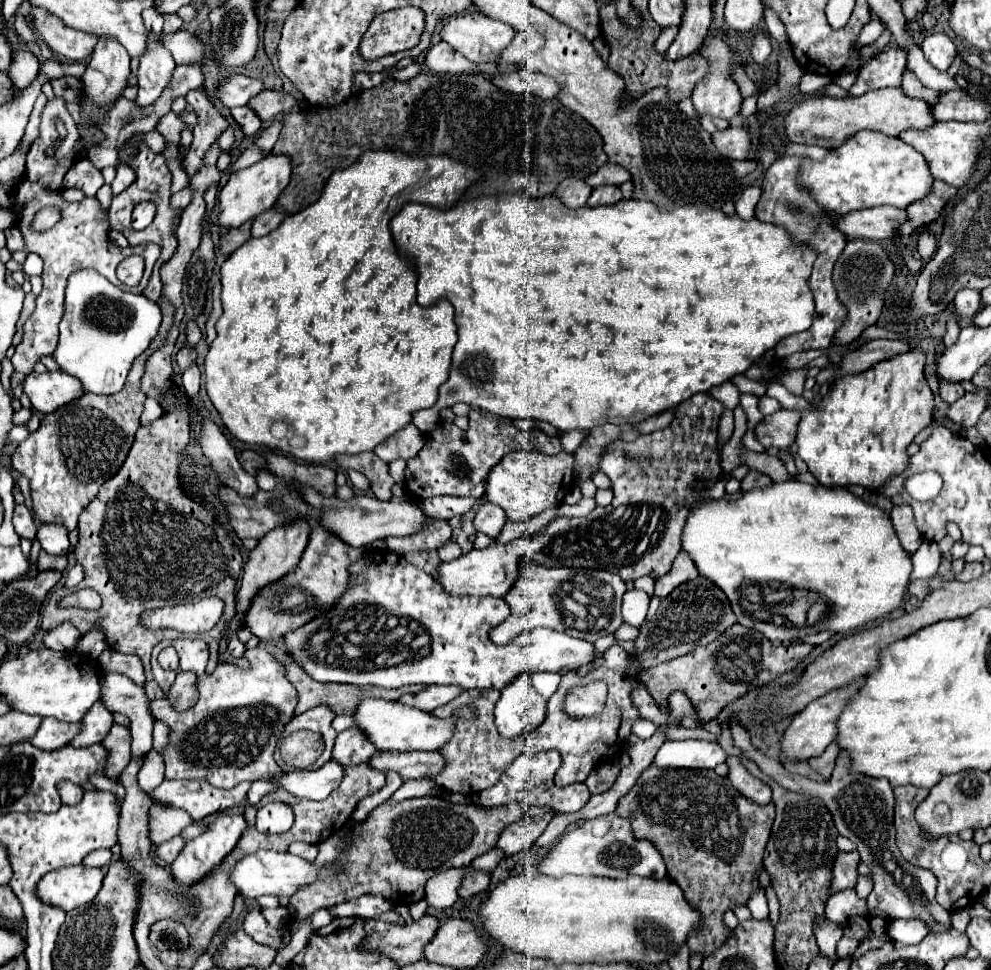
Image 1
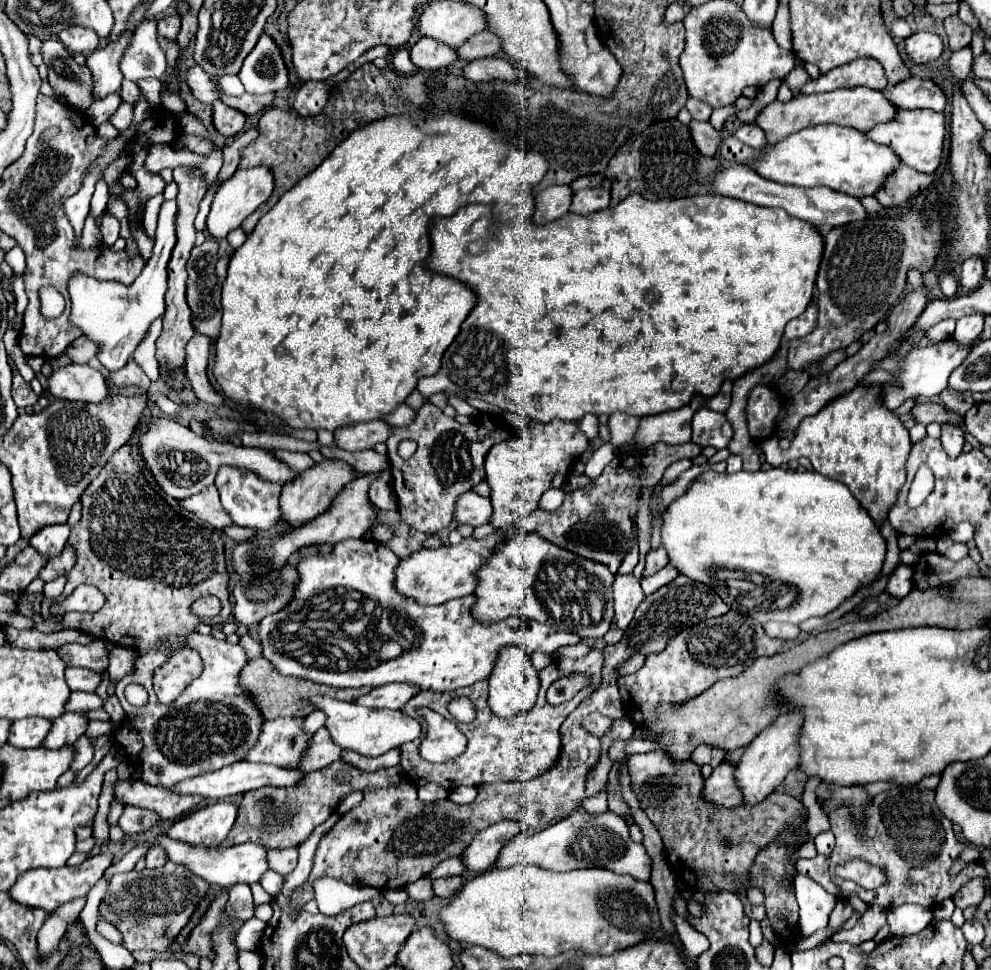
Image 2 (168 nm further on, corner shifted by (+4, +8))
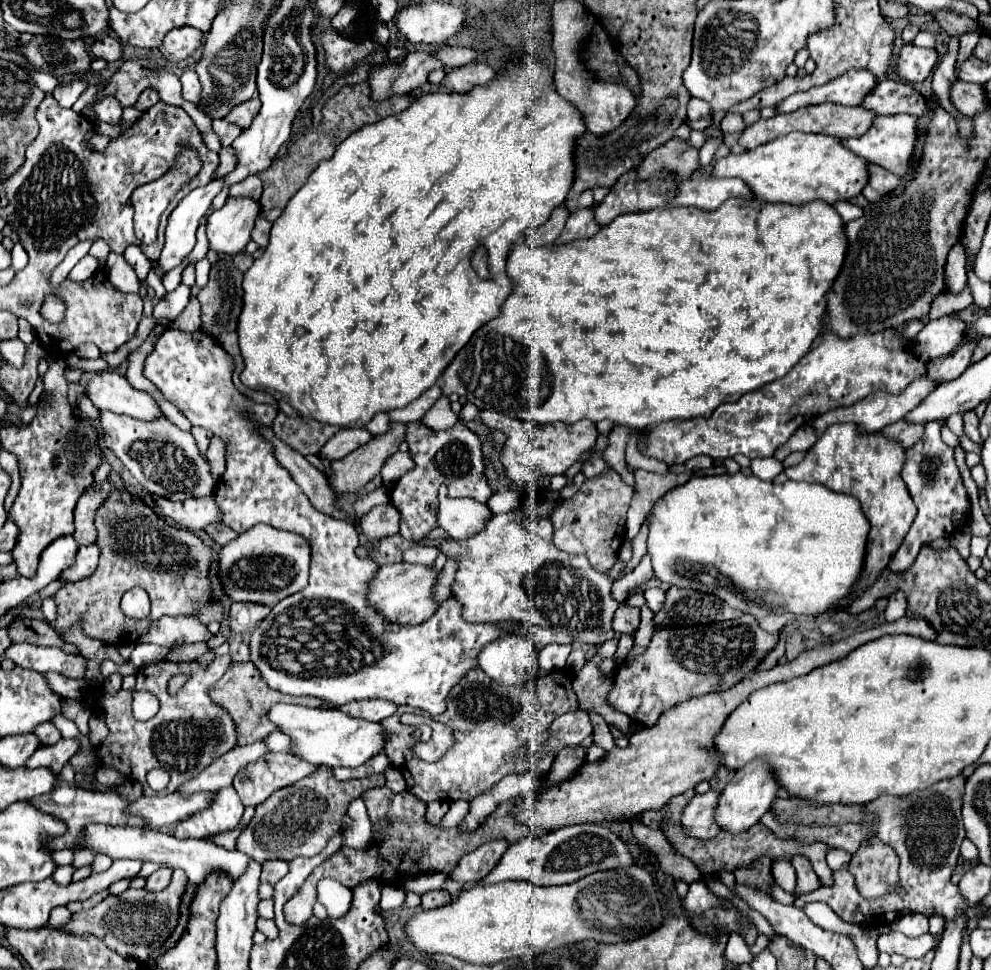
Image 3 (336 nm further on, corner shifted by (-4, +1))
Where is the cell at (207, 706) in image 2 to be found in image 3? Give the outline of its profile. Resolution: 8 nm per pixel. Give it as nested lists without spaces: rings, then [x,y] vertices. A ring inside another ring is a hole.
[[[217,656],[209,666],[201,666],[197,662],[171,662],[161,660],[147,668],[137,670],[137,690],[153,692],[159,698],[159,712],[147,722],[139,722],[131,714],[131,692],[119,690],[115,696],[101,694],[99,708],[105,714],[109,736],[99,746],[99,764],[119,770],[121,774],[143,784],[145,796],[165,796],[175,792],[185,780],[199,776],[217,756],[231,752],[237,748],[237,728],[233,728],[233,720],[229,720],[229,712],[225,708],[217,708],[213,700],[209,700],[209,688],[225,674],[231,664],[231,656]],[[173,674],[191,674],[187,684],[177,692],[177,696],[169,696],[163,688],[163,682],[169,682]],[[153,768],[163,768],[169,772],[171,782],[165,790],[155,792],[147,784],[147,772]]]

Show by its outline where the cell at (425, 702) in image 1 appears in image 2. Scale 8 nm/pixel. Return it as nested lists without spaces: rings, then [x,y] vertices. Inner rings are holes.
[[[385,685],[375,687],[369,693],[353,699],[357,705],[365,705],[371,709],[401,709],[413,695],[417,695],[419,689],[413,689],[413,685]]]

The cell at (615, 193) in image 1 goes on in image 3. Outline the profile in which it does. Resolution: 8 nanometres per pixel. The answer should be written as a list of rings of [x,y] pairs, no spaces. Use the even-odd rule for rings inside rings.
[[[579,208],[577,212],[573,212],[565,224],[565,230],[561,232],[561,236],[557,238],[557,244],[565,244],[577,238],[589,238],[593,234],[597,234],[601,226],[595,220],[595,208]]]

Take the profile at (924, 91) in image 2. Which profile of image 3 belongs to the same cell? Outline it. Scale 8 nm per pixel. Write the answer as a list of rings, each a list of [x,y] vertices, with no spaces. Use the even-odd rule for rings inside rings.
[[[881,80],[875,90],[865,96],[861,106],[877,114],[925,116],[929,112],[929,102],[913,86],[895,80]]]

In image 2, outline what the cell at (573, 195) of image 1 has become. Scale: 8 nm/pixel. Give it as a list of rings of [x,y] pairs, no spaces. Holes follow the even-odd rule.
[[[551,185],[549,189],[543,189],[535,197],[537,207],[535,207],[533,223],[547,225],[551,221],[557,221],[565,213],[569,213],[571,199],[573,199],[573,193],[567,185]]]

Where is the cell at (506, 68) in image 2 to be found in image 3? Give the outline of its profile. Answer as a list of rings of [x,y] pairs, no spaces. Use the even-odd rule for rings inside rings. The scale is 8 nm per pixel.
[[[473,62],[461,68],[451,70],[445,80],[443,86],[447,86],[453,92],[471,92],[475,86],[485,86],[487,82],[491,82],[495,78],[495,70],[485,64],[485,62]]]

